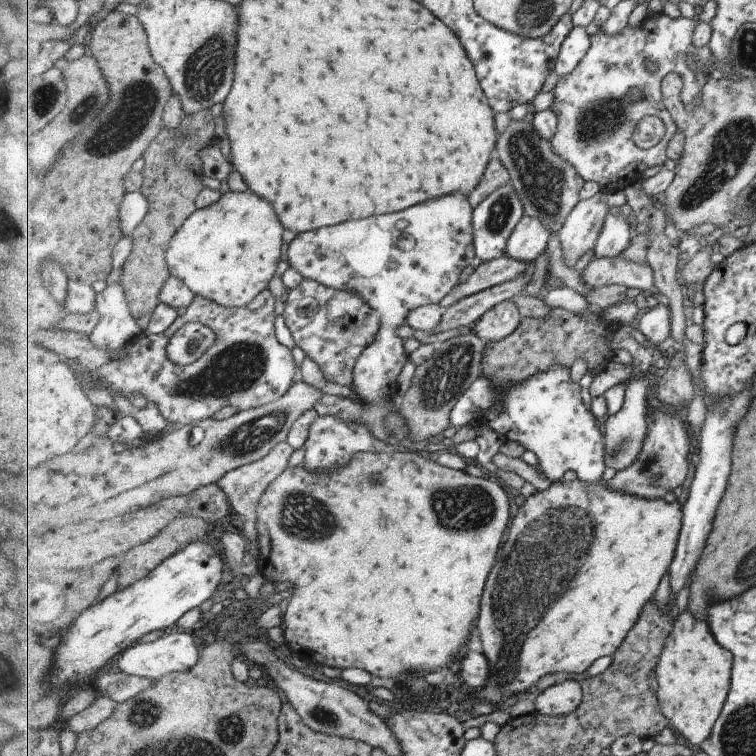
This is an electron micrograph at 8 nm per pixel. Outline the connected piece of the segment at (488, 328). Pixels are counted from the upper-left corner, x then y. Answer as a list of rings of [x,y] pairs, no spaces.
[[[509,299],[486,312],[472,330],[484,341],[497,343],[511,336],[520,326],[522,319],[519,306]]]

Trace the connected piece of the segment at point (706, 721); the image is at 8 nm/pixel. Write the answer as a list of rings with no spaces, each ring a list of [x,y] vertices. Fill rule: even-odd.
[[[685,609],[675,616],[673,632],[665,641],[655,672],[658,702],[673,730],[692,745],[702,746],[712,736],[731,690],[733,654],[711,634],[709,624]]]

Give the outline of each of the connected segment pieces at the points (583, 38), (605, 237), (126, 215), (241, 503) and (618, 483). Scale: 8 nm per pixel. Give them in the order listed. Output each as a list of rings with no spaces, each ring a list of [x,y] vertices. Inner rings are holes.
[[[574,26],[565,38],[555,67],[555,74],[560,78],[567,76],[585,58],[591,48],[591,35],[583,26]]]
[[[609,211],[596,242],[596,258],[623,258],[621,254],[629,248],[634,235],[632,224],[632,220]]]
[[[139,191],[125,193],[119,206],[119,228],[124,237],[131,237],[149,213],[150,203]]]
[[[281,442],[281,444],[277,444],[277,447],[273,448],[262,460],[230,471],[228,475],[223,476],[223,478],[219,480],[218,486],[228,497],[232,511],[239,516],[245,516],[242,534],[247,540],[255,540],[258,542],[258,507],[260,506],[263,494],[265,494],[269,486],[271,486],[271,483],[275,482],[275,480],[287,470],[287,464],[289,464],[291,454],[293,454],[293,448],[291,448],[289,442]]]
[[[663,409],[651,413],[647,440],[641,448],[639,458],[635,460],[635,464],[631,464],[623,472],[616,473],[612,479],[607,481],[611,490],[627,492],[633,496],[643,496],[649,500],[657,500],[657,498],[663,500],[664,496],[675,490],[677,486],[681,486],[689,478],[691,464],[694,463],[696,454],[691,454],[693,436],[683,415],[673,416]]]

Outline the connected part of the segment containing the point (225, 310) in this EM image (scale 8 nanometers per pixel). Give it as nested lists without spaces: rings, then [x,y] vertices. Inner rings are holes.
[[[268,287],[252,304],[239,308],[220,306],[205,298],[196,297],[185,314],[177,316],[175,323],[164,334],[147,335],[143,332],[129,346],[130,354],[125,359],[89,372],[85,384],[95,384],[109,391],[111,396],[121,394],[125,399],[133,398],[137,394],[142,395],[147,402],[157,405],[160,414],[168,424],[179,423],[183,427],[195,426],[203,420],[211,419],[213,414],[217,414],[225,406],[245,411],[277,402],[292,387],[297,369],[300,368],[295,364],[293,352],[281,343],[275,334],[276,316],[275,298]],[[189,323],[200,323],[211,328],[216,335],[216,342],[200,360],[189,365],[179,365],[173,363],[168,356],[168,347],[174,335]]]

